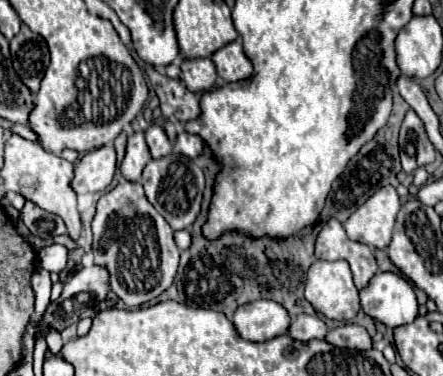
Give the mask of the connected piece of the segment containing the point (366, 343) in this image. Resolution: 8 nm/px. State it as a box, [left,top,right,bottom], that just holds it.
[325,323,371,351]

